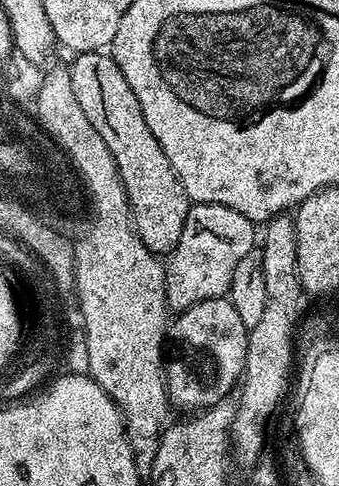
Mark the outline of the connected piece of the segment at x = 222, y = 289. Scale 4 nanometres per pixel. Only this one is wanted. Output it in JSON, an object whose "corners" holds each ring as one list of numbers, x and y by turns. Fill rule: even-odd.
{"corners":[[192,203,181,230,181,238,177,238,177,246,165,260,168,309,178,314,197,306,197,302,226,297,231,291,233,270,237,270,237,262,241,262,241,258,245,258,245,254,256,247,255,228,256,225,245,218,245,214,229,210,229,206]]}

